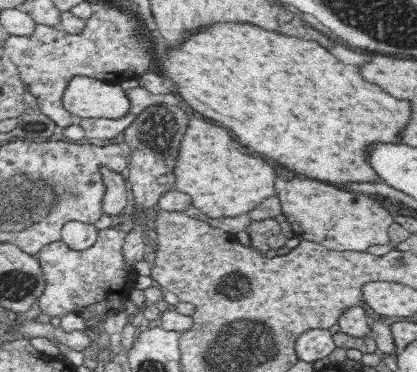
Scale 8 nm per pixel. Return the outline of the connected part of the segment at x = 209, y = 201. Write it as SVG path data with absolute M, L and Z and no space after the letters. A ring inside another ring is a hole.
M195 116L187 122L187 132L181 139L175 169L176 190L167 191L159 200L161 211L185 212L194 205L205 218L248 214L269 197L277 196L275 170L261 158L243 154L239 144L225 128L207 124Z

